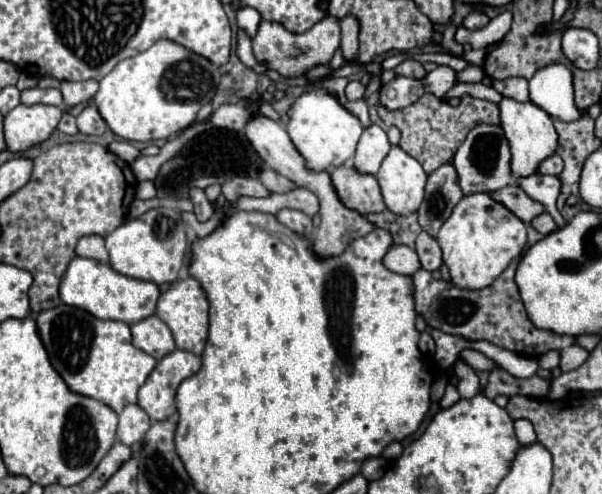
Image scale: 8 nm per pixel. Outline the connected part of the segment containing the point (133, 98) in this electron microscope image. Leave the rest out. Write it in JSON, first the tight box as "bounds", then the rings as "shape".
{"bounds":[95,40,219,142],"shape":[[[157,40],[149,50],[121,60],[99,82],[95,106],[117,138],[129,142],[163,140],[195,122],[199,108],[213,100],[217,80],[219,68],[207,58],[171,40]]]}

